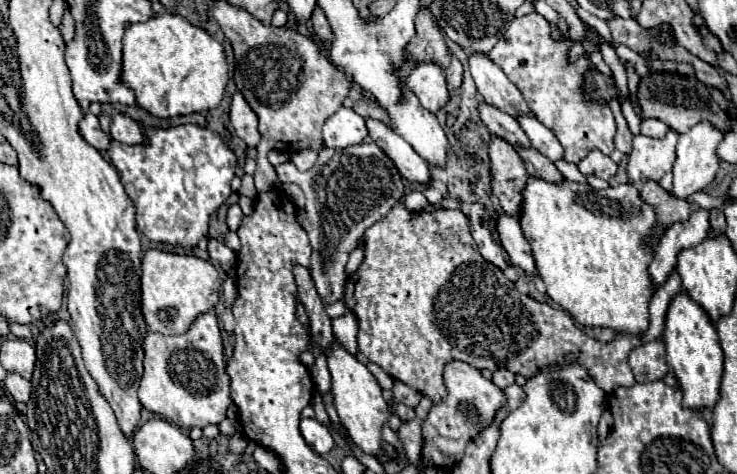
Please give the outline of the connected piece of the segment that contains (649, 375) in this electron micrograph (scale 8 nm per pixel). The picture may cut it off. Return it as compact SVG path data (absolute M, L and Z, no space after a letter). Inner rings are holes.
M661 339L635 347L629 353L627 361L629 361L629 367L631 367L637 383L659 381L669 373L669 367L665 361L665 345Z

